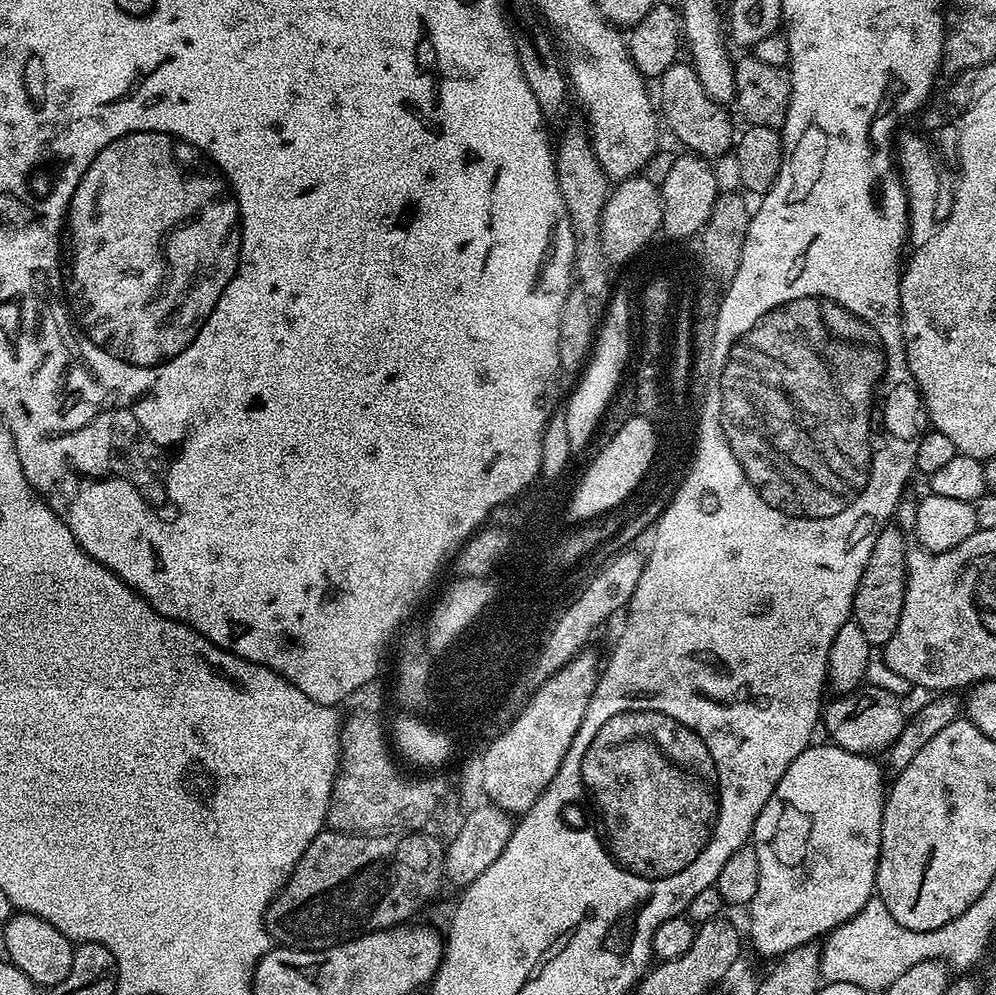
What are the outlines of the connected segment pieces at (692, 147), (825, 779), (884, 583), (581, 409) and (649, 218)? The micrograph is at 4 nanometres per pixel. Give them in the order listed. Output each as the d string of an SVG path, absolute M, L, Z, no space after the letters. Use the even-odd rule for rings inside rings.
M691 63L672 64L670 70L666 70L658 77L658 84L660 84L658 108L662 113L663 123L667 131L669 128L685 144L684 148L689 153L713 158L712 156L724 156L727 152L729 155L733 151L734 134L732 136L732 120L724 109L727 107L718 106L717 101L706 94L702 82L698 82L698 74Z
M824 742L821 748L809 746L782 774L778 786L774 786L774 794L766 802L762 814L758 814L756 824L752 828L750 837L751 847L755 848L758 854L758 894L754 894L750 911L752 911L752 921L748 924L748 932L752 935L752 944L764 956L779 958L790 950L794 950L803 944L817 941L819 938L827 937L833 928L839 924L845 924L862 906L866 906L868 900L873 899L876 892L876 867L880 861L880 843L882 842L882 814L884 813L884 801L886 799L886 772L883 767L875 764L871 755L863 752L847 752L836 747L831 742Z
M895 526L886 527L878 534L878 538L874 542L874 550L870 550L866 570L862 570L862 578L858 582L858 590L854 594L851 619L856 621L856 625L860 627L862 634L866 634L868 643L873 646L883 646L898 630L898 618L902 618L904 591L908 581L908 567L906 566L908 550L909 545L904 544L903 534Z
M616 285L611 289L606 316L597 327L596 339L593 341L593 352L585 365L574 391L568 402L565 401L563 412L566 416L567 435L570 448L574 454L579 454L591 443L592 435L598 430L603 415L609 409L609 402L617 386L623 381L628 359L631 356L631 335L633 333L632 299L626 287Z
M643 174L619 181L609 191L608 201L601 214L600 238L604 255L609 261L628 260L640 252L652 240L655 232L661 231L664 223L664 208L660 205L660 190Z

